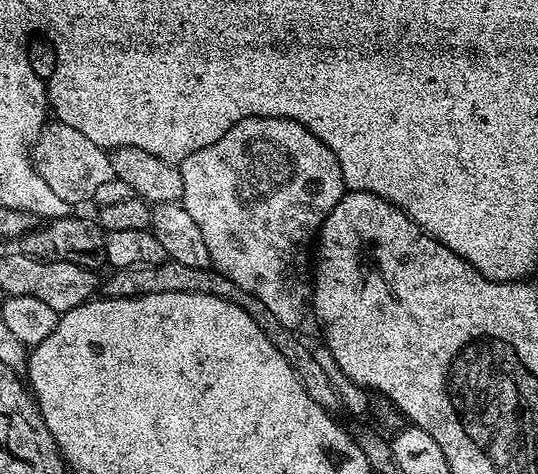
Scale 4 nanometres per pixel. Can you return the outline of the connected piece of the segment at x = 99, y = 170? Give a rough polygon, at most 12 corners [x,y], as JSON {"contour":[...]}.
{"contour":[[52,120],[30,147],[57,203],[113,181],[109,151]]}

